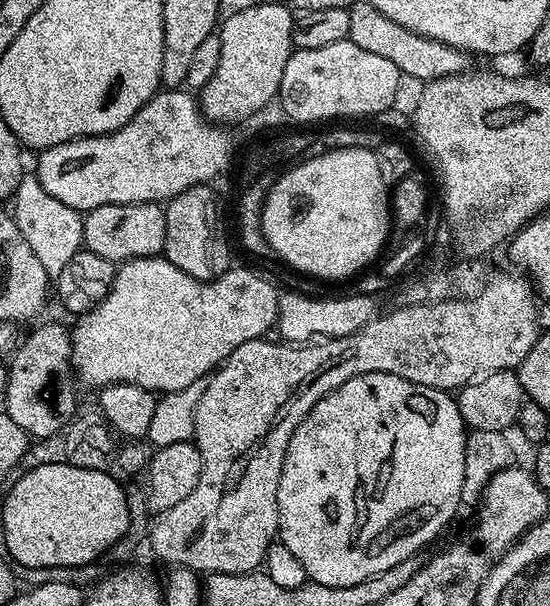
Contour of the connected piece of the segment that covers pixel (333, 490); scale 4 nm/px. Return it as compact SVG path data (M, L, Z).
M387 372L360 374L339 384L339 388L327 392L327 396L319 399L311 408L311 412L307 412L304 420L297 425L287 444L277 489L279 542L286 546L291 556L299 560L299 564L303 564L308 581L318 582L331 588L347 588L351 584L359 584L359 580L379 576L379 572L387 572L387 568L395 568L395 564L421 552L417 550L423 549L456 516L457 506L462 505L466 433L465 421L457 407L456 397L452 393L415 384L411 380L403 380L403 376L395 376Z

